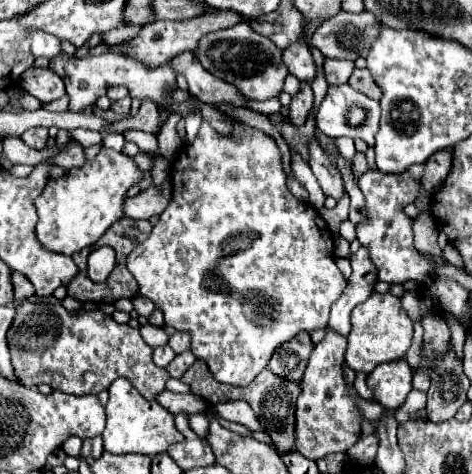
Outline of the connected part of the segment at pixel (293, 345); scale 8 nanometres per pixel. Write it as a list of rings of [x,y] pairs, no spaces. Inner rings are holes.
[[[297,333],[293,341],[287,341],[285,345],[281,345],[281,349],[273,353],[267,369],[289,381],[301,381],[313,347],[315,345],[309,339],[309,333]]]

